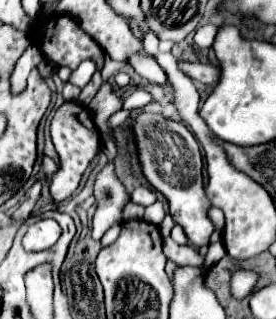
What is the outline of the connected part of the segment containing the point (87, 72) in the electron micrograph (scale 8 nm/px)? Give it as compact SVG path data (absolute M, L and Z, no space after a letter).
M85 60L85 62L81 62L81 64L72 71L69 83L83 88L83 86L91 80L91 76L95 74L95 70L97 70L95 62L93 62L93 60Z

